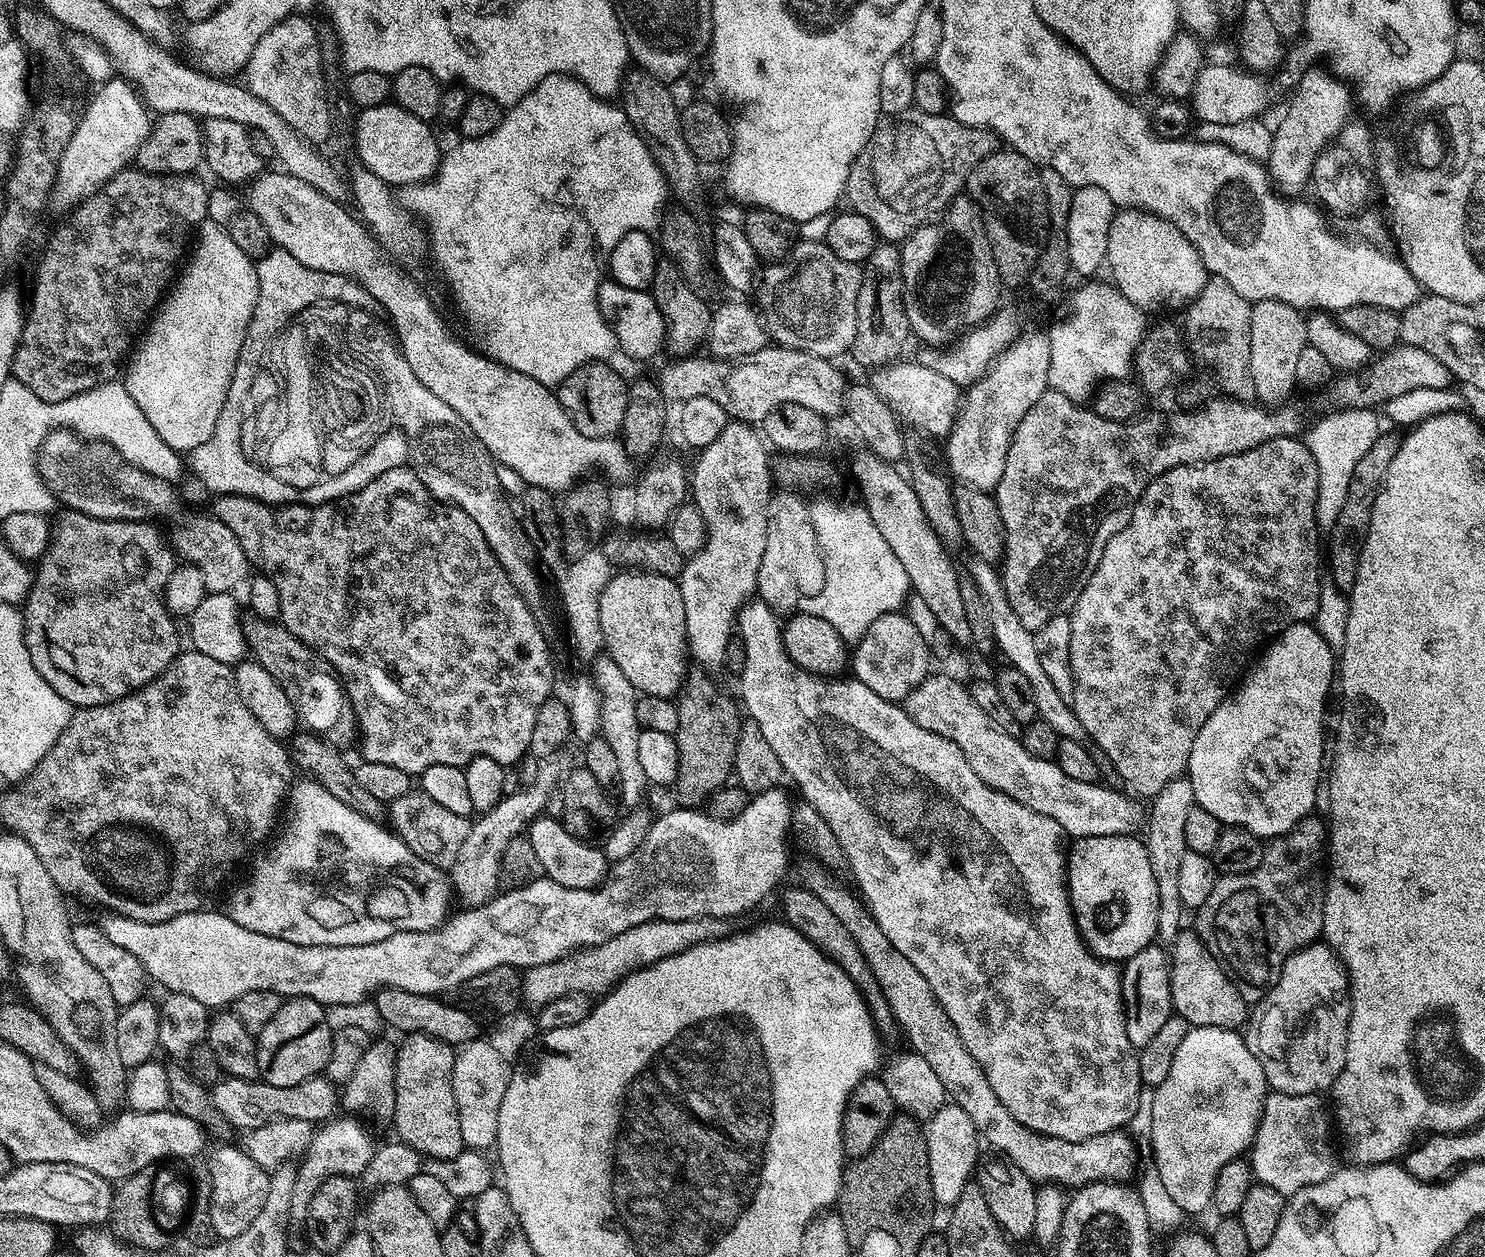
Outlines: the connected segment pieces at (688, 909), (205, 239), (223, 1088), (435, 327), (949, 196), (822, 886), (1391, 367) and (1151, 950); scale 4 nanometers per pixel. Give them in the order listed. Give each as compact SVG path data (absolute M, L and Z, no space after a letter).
M777 786L775 788L771 788L770 790L766 790L765 792L753 795L751 799L749 799L746 808L742 810L742 814L738 814L738 816L733 820L719 820L715 814L708 813L707 816L707 814L704 813L704 810L693 810L691 808L682 808L679 806L673 807L673 812L668 812L665 814L665 816L660 816L658 818L656 816L655 819L651 821L649 830L645 835L645 840L642 841L638 848L634 850L634 852L628 857L622 858L621 860L617 860L611 865L608 874L608 879L605 880L599 888L567 888L566 886L558 886L558 882L554 882L553 880L541 878L535 880L534 882L530 882L529 884L527 884L526 886L522 886L521 888L509 888L507 890L501 891L499 894L493 896L487 904L479 904L476 908L460 910L464 912L458 913L457 916L455 916L455 914L449 915L447 919L445 919L444 923L441 924L438 928L422 930L421 932L399 932L398 934L390 934L390 938L382 938L382 942L370 942L369 944L363 944L362 946L298 946L294 942L286 942L282 938L270 938L266 934L254 934L254 930L246 930L246 926L238 926L238 922L234 922L232 920L232 917L225 914L223 911L220 911L221 913L208 912L209 910L201 910L199 912L187 912L186 914L182 914L181 916L175 916L174 918L170 918L166 922L158 922L157 924L151 924L150 922L138 922L137 920L131 920L130 918L126 918L125 916L117 916L115 914L112 914L107 917L109 919L108 921L103 921L102 927L106 935L108 935L110 940L114 942L116 946L122 946L122 950L130 950L130 954L134 954L134 958L138 958L138 962L142 962L144 971L148 973L149 977L151 977L153 981L157 980L157 982L160 983L162 987L164 987L164 990L167 990L168 992L177 992L178 994L190 994L190 998L195 998L197 1002L202 1002L210 1010L220 1010L223 1009L225 1006L231 1006L233 1002L235 1002L238 998L242 998L242 994L246 994L250 990L274 990L274 994L278 994L282 998L291 998L293 996L309 996L312 1000L316 1000L319 1004L323 1004L325 1006L331 1006L334 1004L357 1004L358 1002L362 1002L363 1000L375 997L376 993L379 992L381 988L397 988L398 990L410 990L414 994L439 997L441 994L448 994L444 992L450 991L451 988L459 989L461 986L464 985L464 983L467 982L467 980L469 980L470 978L474 978L478 974L482 974L486 970L494 970L494 966L502 966L503 964L505 964L506 966L510 966L511 968L518 968L521 970L527 970L529 968L533 968L534 966L542 966L546 962L554 962L558 958L567 956L581 948L589 948L590 946L594 946L595 944L601 944L602 942L606 942L610 938L614 938L614 934L622 934L622 930L630 930L630 926L638 926L642 922L650 922L651 920L694 920L697 916L715 916L717 918L729 918L728 916L740 916L743 914L743 912L748 912L751 910L751 908L758 907L759 904L762 903L763 900L766 899L767 896L770 895L771 892L779 886L780 879L783 878L784 871L786 871L788 868L788 840L790 844L790 829L792 827L792 809L794 807L794 804L793 801L788 801L788 796L786 793L783 792L782 789L783 787Z
M203 220L191 252L192 261L183 265L184 273L182 268L158 307L151 313L146 331L139 337L122 376L126 390L142 413L146 414L147 421L158 430L159 437L166 445L179 454L191 454L198 446L202 446L202 442L206 442L206 438L210 438L210 434L214 434L214 426L218 422L218 414L222 414L226 390L230 390L234 366L238 362L254 306L260 297L253 257L242 254L230 234L226 234L218 222Z
M323 1074L306 1078L306 1082L298 1082L298 1086L270 1086L259 1078L239 1080L228 1076L211 1085L210 1095L214 1110L218 1110L233 1129L251 1130L277 1117L302 1119L306 1124L316 1126L327 1121L335 1113L332 1111L338 1108L337 1085L331 1084Z
M261 171L247 185L246 199L258 214L262 226L266 226L266 234L270 234L273 245L279 251L298 258L302 266L319 272L330 272L337 278L343 278L349 272L360 279L360 284L388 311L387 319L390 321L391 331L394 333L395 343L400 352L410 362L410 370L414 370L414 378L430 390L430 394L438 394L450 410L458 413L458 418L474 430L478 442L486 446L486 450L501 468L514 470L524 479L525 485L530 488L541 488L553 494L563 494L589 474L602 474L612 476L615 472L624 472L628 468L630 455L619 439L603 436L602 438L586 438L574 426L571 416L560 404L553 389L547 388L527 372L510 370L496 360L489 360L479 351L467 348L458 340L454 340L443 320L436 313L427 296L419 286L406 276L393 257L382 247L379 240L368 231L367 227L351 211L347 212L339 203L339 199L322 194L322 190L314 190L302 178L294 178L289 172Z
M909 110L903 112L900 116L881 119L877 124L874 134L870 138L870 142L866 142L864 149L858 154L858 158L850 166L850 174L848 175L848 187L846 189L846 200L849 200L851 211L862 214L876 228L876 235L884 242L903 242L908 239L912 233L917 232L923 224L933 223L947 212L949 204L961 195L962 189L967 185L968 175L974 170L974 166L978 166L978 162L982 162L982 158L986 158L990 153L997 151L998 137L996 133L989 128L975 128L974 126L966 126L962 122L955 120L950 114L935 116L934 114L926 114L925 112L917 112Z
M824 876L814 877L810 887L818 898L822 898L822 902L826 902L827 908L834 910L836 917L846 925L846 930L850 930L850 938L858 942L864 961L870 966L886 1002L892 1007L893 1021L908 1039L907 1047L926 1059L945 1087L947 1099L966 1110L979 1139L987 1147L989 1144L997 1148L1003 1159L1018 1166L1022 1174L1040 1186L1054 1184L1065 1190L1079 1190L1086 1184L1123 1184L1131 1181L1132 1175L1137 1175L1136 1144L1127 1136L1127 1131L1098 1134L1082 1142L1066 1142L1022 1126L1022 1122L1018 1122L1018 1118L1002 1106L998 1094L994 1094L994 1086L990 1086L974 1054L966 1050L958 1030L954 1030L954 1022L950 1022L946 1010L942 1010L942 1002L938 1002L934 990L930 990L930 982L926 982L922 970L918 970L918 966L914 966L914 962L910 962L910 958L906 958L906 954L899 952L890 938L886 938L882 926L878 926L863 899Z
M1403 342L1377 355L1362 371L1343 378L1345 380L1340 384L1343 403L1349 408L1371 409L1388 404L1390 398L1398 398L1406 394L1406 390L1442 390L1454 380L1452 373L1448 372L1446 366L1442 366L1442 362L1438 362L1438 358L1434 358L1434 354L1426 354L1426 350L1418 350L1418 346Z
M1159 943L1147 944L1138 954L1123 961L1120 988L1124 991L1124 1017L1126 1034L1133 1048L1139 1050L1158 1034L1158 1029L1166 1023L1166 1018L1174 1015L1172 1010L1172 987L1170 986L1170 956L1159 948Z

